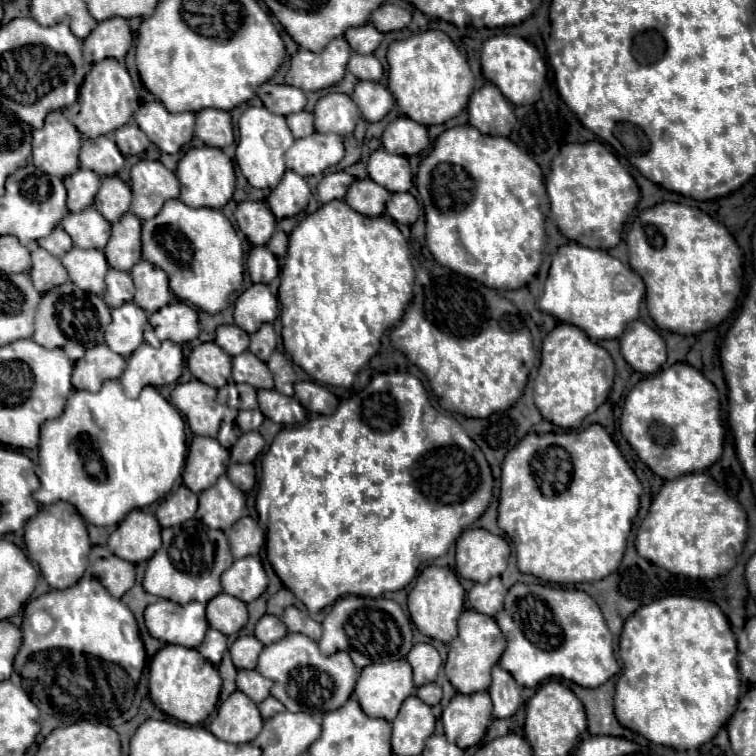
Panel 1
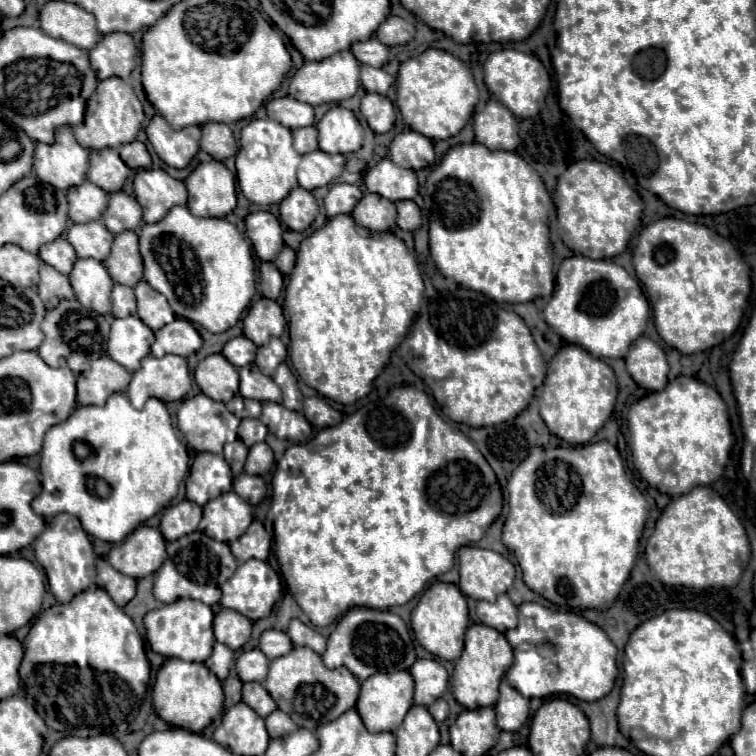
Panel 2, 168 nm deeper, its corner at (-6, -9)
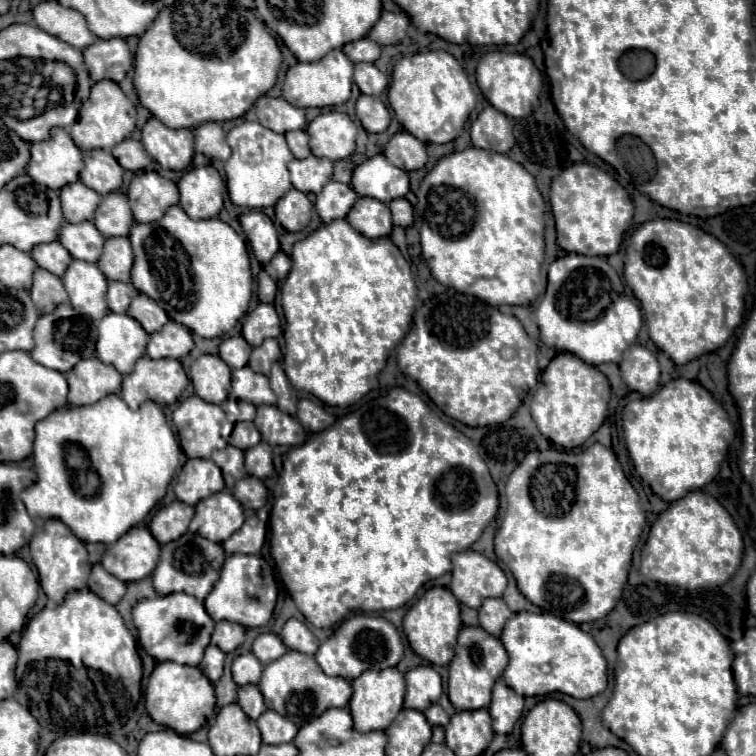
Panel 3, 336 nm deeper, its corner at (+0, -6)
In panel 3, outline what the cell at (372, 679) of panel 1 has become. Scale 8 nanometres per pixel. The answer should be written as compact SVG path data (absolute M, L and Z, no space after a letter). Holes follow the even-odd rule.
M397 667L383 669L383 671L365 671L361 677L353 679L353 697L349 701L351 717L361 729L361 733L375 731L375 729L387 729L397 713L403 709L403 697L405 697L405 677Z

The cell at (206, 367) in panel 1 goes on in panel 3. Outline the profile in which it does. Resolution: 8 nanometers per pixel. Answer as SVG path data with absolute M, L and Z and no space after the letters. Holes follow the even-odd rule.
M201 355L193 361L189 379L193 381L195 393L209 403L221 405L231 389L231 369L221 361L219 355Z

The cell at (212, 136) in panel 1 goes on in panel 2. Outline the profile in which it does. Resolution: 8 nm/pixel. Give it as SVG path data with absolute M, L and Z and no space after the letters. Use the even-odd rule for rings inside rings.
M207 122L201 126L201 130L203 130L203 138L201 138L203 152L211 154L215 160L225 160L225 158L235 156L237 142L227 124Z

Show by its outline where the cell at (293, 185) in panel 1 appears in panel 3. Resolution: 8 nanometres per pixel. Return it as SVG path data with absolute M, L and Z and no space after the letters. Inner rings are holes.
M291 189L287 191L275 205L277 221L287 231L303 231L309 225L309 213L313 211L313 203L309 207L309 199L303 191Z

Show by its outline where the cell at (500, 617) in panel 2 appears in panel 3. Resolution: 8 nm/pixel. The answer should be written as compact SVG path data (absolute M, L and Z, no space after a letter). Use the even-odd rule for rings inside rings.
M489 597L483 601L481 609L479 609L479 621L481 621L481 627L489 633L493 633L495 637L501 635L501 629L505 627L505 623L509 621L513 613L509 611L507 603L499 597Z

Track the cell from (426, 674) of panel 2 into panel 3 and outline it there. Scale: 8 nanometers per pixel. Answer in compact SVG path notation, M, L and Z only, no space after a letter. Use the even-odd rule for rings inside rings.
M417 665L405 673L405 707L425 711L441 697L441 675L431 665Z

